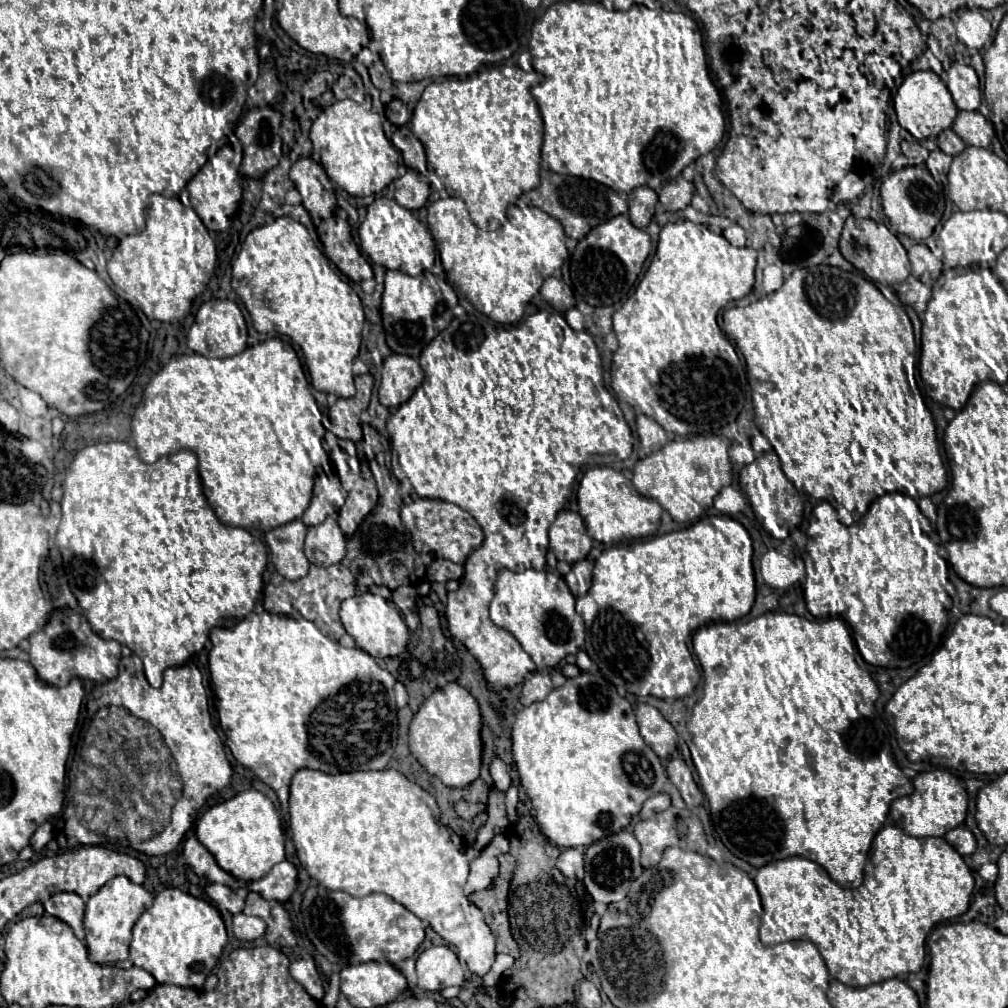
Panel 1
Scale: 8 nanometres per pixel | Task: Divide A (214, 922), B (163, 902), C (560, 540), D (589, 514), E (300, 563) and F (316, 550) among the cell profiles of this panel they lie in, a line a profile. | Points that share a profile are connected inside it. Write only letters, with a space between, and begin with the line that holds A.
A B
C
D
E
F

